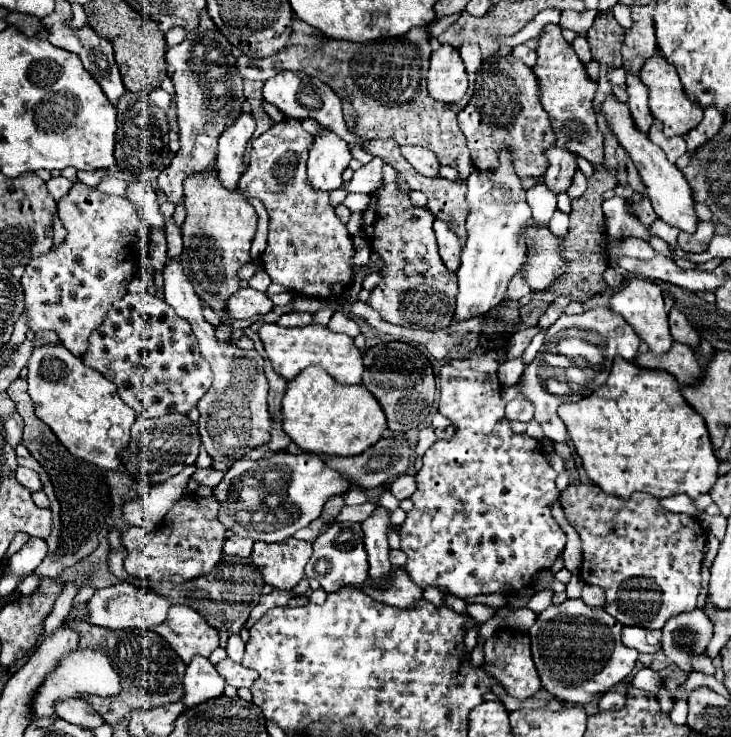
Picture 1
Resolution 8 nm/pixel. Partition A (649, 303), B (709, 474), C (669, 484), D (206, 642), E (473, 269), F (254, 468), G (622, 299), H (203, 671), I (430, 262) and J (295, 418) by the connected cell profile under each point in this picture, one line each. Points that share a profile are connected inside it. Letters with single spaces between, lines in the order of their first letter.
A G
B C
D
E
F
H
I
J

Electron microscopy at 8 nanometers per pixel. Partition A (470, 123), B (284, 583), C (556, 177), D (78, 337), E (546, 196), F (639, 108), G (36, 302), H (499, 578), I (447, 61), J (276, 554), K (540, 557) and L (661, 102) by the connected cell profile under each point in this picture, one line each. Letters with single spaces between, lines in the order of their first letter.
A
B J
C
D G
E
F
H K
I
L

